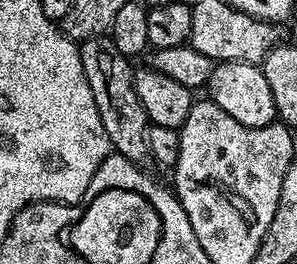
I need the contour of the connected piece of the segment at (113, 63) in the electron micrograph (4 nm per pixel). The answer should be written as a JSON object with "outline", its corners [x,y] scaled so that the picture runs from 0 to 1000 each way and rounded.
{"outline":[[[364,133],[306,140],[276,159],[269,220],[290,269],[290,314],[303,314],[303,345],[316,345],[316,390],[330,390],[330,436],[343,436],[343,481],[357,481],[380,568],[424,602],[481,614],[498,595],[492,496],[505,462],[465,375],[465,345],[451,345],[448,235],[418,216],[397,178],[384,178]]]}

